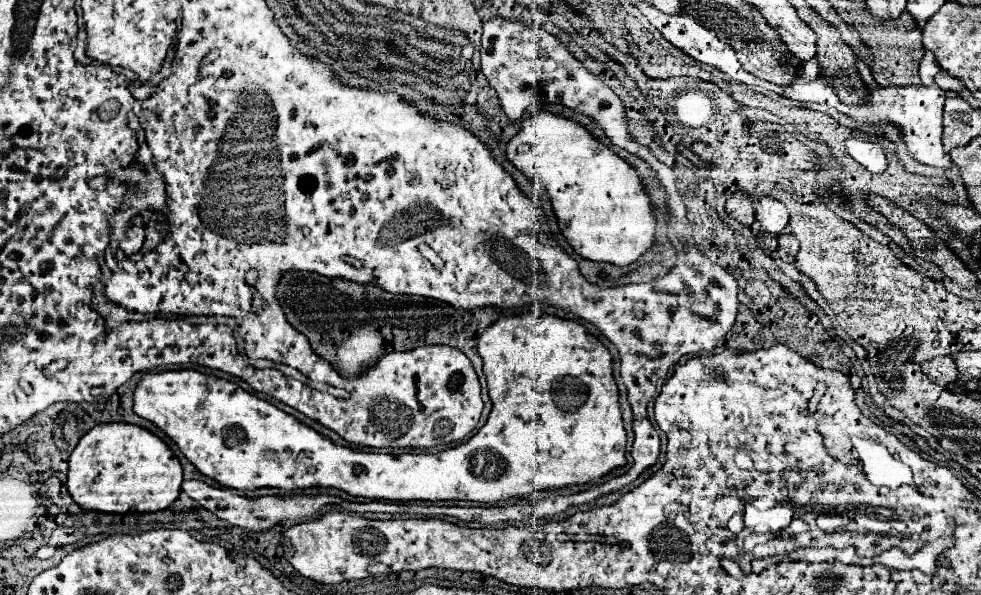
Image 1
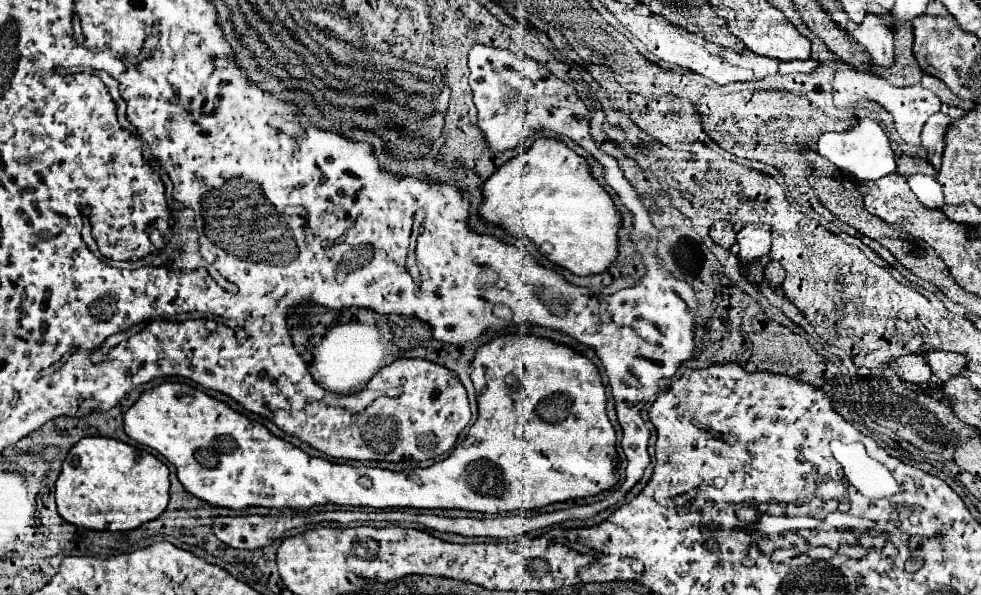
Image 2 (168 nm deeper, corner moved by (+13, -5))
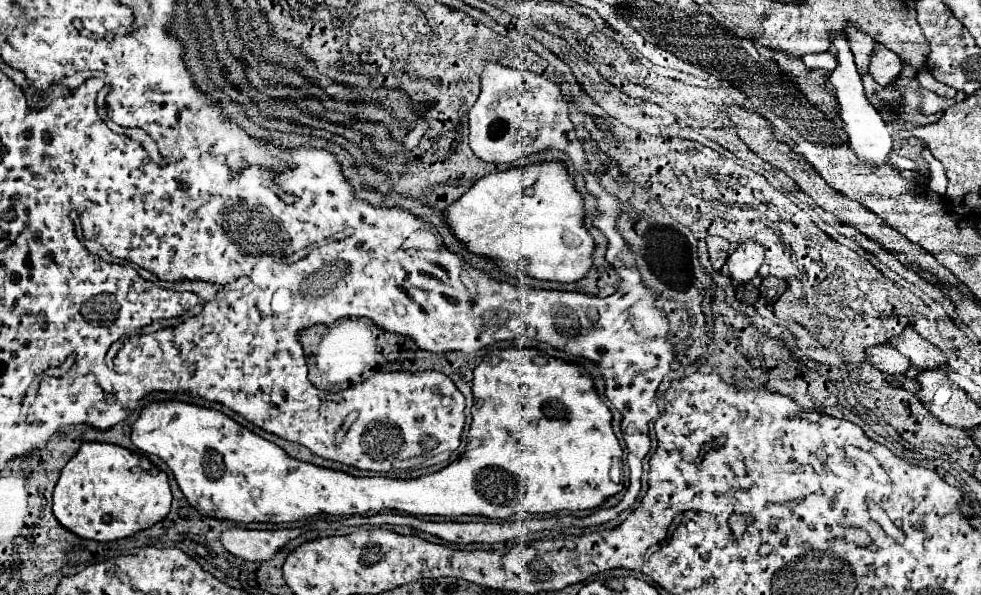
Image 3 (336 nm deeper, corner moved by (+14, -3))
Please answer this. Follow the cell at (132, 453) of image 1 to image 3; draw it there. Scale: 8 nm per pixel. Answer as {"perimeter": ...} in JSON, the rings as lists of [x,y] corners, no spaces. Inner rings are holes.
{"perimeter":[[[82,443],[78,453],[66,463],[54,489],[54,517],[62,527],[76,533],[82,539],[92,541],[116,541],[130,537],[142,529],[162,521],[170,511],[170,485],[164,471],[154,467],[146,457],[136,455],[124,447],[110,443]]]}

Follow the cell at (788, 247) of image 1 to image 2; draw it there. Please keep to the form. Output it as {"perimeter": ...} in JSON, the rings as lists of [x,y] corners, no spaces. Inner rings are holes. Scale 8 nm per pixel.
{"perimeter":[[[769,259],[769,263],[765,265],[765,279],[767,279],[767,283],[769,283],[771,287],[779,287],[779,285],[783,283],[783,279],[785,279],[785,269],[781,267],[779,261]]]}

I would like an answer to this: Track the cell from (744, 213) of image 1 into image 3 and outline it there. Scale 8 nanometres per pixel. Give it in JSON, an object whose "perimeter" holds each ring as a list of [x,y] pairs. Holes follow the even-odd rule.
{"perimeter":[[[706,237],[706,245],[708,245],[708,255],[710,255],[710,263],[714,267],[714,271],[722,271],[728,255],[730,255],[730,243],[722,237]]]}

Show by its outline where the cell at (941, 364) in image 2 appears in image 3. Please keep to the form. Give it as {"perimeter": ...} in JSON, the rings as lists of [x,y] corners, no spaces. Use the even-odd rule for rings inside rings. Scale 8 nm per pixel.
{"perimeter":[[[912,327],[902,331],[898,337],[892,337],[890,345],[898,349],[904,357],[908,357],[910,363],[918,369],[938,369],[946,363],[946,357],[938,353],[938,347],[924,341]]]}

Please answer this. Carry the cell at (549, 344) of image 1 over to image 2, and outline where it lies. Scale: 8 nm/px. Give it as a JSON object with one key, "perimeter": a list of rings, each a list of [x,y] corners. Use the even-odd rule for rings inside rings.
{"perimeter":[[[499,335],[497,339],[481,345],[475,351],[473,363],[471,363],[473,371],[471,371],[471,381],[475,385],[475,393],[477,393],[477,407],[479,407],[479,415],[477,421],[471,425],[471,431],[467,433],[465,441],[461,445],[455,447],[455,451],[443,459],[433,463],[431,467],[417,467],[409,473],[405,471],[389,471],[389,469],[381,469],[381,467],[367,467],[367,465],[349,465],[349,463],[331,463],[327,459],[317,459],[317,457],[309,457],[307,453],[303,453],[299,447],[295,447],[293,443],[275,437],[273,433],[269,433],[259,421],[249,419],[243,413],[237,413],[235,409],[231,409],[227,403],[217,401],[213,397],[209,397],[207,393],[193,389],[185,383],[177,383],[177,381],[165,381],[153,389],[147,389],[139,395],[139,399],[125,411],[123,419],[125,419],[125,433],[135,439],[141,445],[149,445],[151,449],[159,451],[163,457],[167,457],[169,463],[175,465],[177,469],[177,477],[183,483],[183,487],[193,493],[195,497],[215,505],[215,507],[229,507],[229,509],[245,509],[251,505],[263,505],[263,507],[275,507],[275,509],[283,509],[283,507],[293,507],[293,509],[309,509],[313,505],[327,505],[327,503],[335,503],[335,505],[349,505],[349,507],[373,507],[373,509],[387,509],[387,507],[415,507],[415,509],[465,509],[465,511],[479,511],[479,513],[487,513],[487,515],[499,515],[499,513],[511,513],[511,511],[527,511],[527,509],[539,509],[545,507],[549,503],[555,501],[569,501],[569,499],[577,499],[577,497],[589,497],[589,495],[597,495],[609,487],[613,487],[619,481],[617,475],[617,453],[615,453],[615,431],[607,419],[605,413],[605,387],[601,383],[601,375],[597,371],[597,367],[583,357],[581,353],[577,353],[575,349],[551,341],[547,337],[537,337],[537,335]]]}

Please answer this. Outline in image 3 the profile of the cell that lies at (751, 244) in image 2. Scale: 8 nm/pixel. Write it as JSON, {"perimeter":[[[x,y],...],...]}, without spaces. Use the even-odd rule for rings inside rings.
{"perimeter":[[[744,241],[740,243],[726,261],[726,271],[732,277],[734,283],[744,285],[750,283],[764,261],[764,249],[756,241]]]}

